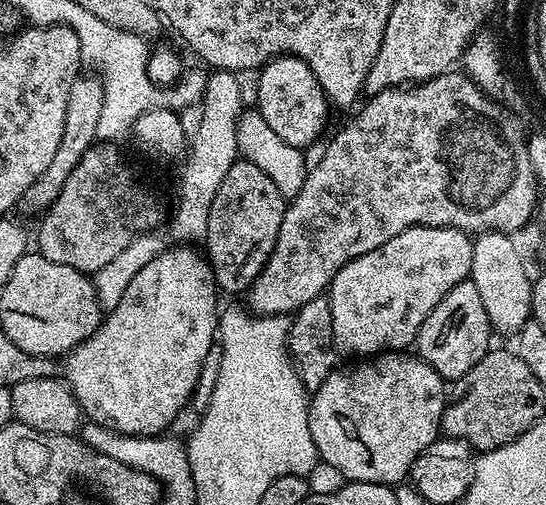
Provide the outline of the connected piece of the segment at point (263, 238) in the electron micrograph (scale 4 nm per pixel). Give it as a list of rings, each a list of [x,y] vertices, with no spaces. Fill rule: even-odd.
[[[237,158],[236,162],[230,165],[230,173],[222,177],[222,185],[218,185],[218,193],[214,193],[214,201],[210,204],[210,221],[206,236],[206,258],[221,292],[229,291],[232,295],[238,294],[239,291],[240,294],[247,292],[258,273],[262,273],[270,253],[274,253],[274,241],[278,241],[278,229],[282,225],[285,206],[285,195],[280,192],[278,185],[274,185],[274,181],[270,181],[270,177],[266,177],[266,173],[262,173],[262,169],[258,169],[258,165],[242,158]]]

